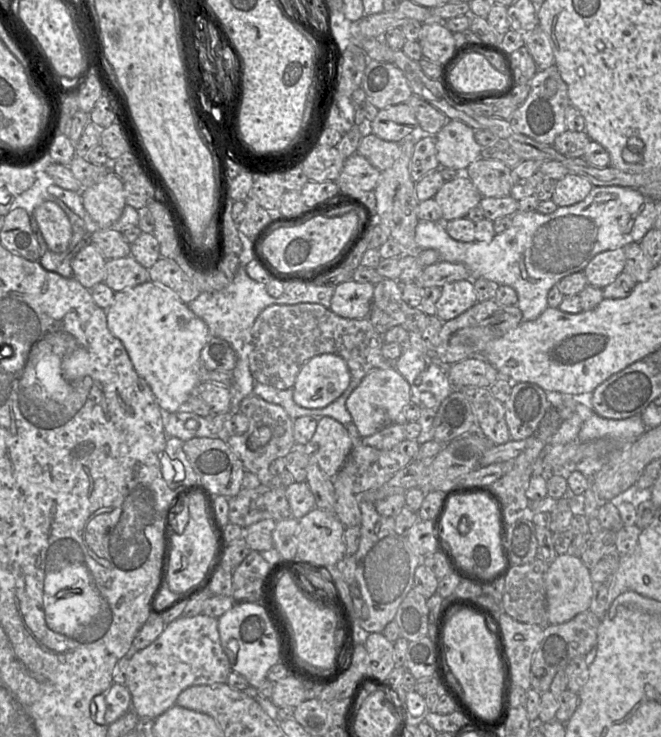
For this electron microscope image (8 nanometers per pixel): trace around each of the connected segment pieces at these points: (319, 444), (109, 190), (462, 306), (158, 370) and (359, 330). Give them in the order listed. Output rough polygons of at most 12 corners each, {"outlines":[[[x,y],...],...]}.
{"outlines":[[[318,419],[308,452],[327,477],[352,448],[346,426]],[[112,170],[83,188],[85,210],[109,228],[126,206],[124,182]],[[471,278],[445,284],[436,303],[443,322],[477,303]],[[151,281],[106,313],[159,407],[200,383],[205,322]],[[271,305],[253,325],[256,383],[292,389],[309,359],[345,360],[353,392],[393,365],[368,318]]]}

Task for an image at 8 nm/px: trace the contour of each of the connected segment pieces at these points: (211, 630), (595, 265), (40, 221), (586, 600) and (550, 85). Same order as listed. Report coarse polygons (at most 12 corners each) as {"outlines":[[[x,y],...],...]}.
{"outlines":[[[218,619],[166,624],[129,660],[138,717],[156,719],[232,672]],[[624,249],[597,254],[583,273],[603,289],[624,271]],[[44,201],[34,216],[47,249],[64,252],[72,226],[64,210]],[[557,555],[545,589],[549,624],[589,610],[590,570]],[[552,65],[529,82],[512,128],[552,145],[567,130],[568,88]]]}

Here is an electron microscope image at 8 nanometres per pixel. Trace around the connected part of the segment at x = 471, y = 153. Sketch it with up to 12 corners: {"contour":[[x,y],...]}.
{"contour":[[447,121],[435,135],[440,167],[464,172],[480,157],[474,129]]}

